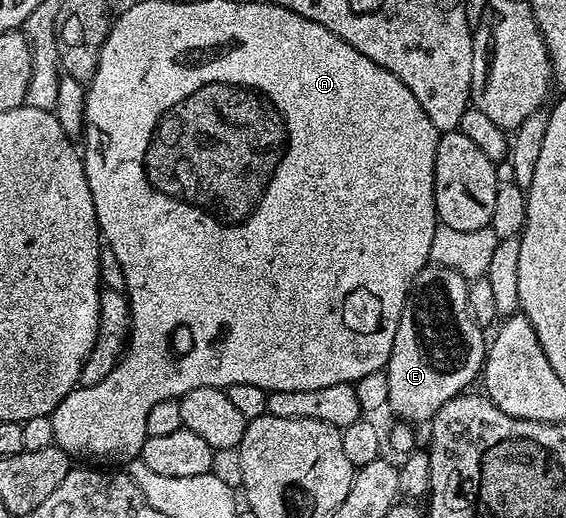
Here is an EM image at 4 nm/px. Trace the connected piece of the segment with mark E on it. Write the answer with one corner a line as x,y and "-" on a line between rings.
428,264
415,277
407,302
397,324
397,336
393,336
393,352
389,356
385,373
389,380
387,410
395,413
400,423
430,423
431,417
458,394
464,393
471,381
480,377
483,361
487,359
489,338
480,326
475,313
469,308
468,279
444,266

